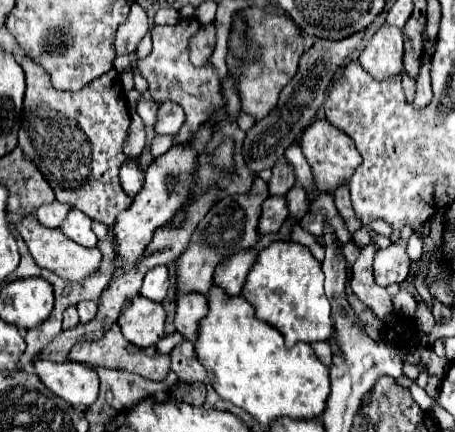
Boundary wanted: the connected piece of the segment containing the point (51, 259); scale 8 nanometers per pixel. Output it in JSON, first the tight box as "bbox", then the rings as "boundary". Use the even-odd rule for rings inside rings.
{"bbox":[16,215,102,281],"boundary":[[[34,215],[24,217],[20,223],[16,223],[18,233],[22,235],[22,239],[26,241],[30,255],[34,257],[34,261],[38,263],[38,267],[54,271],[58,277],[68,279],[68,281],[82,281],[84,277],[92,275],[102,259],[102,253],[94,247],[94,249],[86,249],[74,241],[70,241],[68,237],[64,237],[64,233],[60,229],[48,229],[44,225],[38,223],[38,219]]]}

